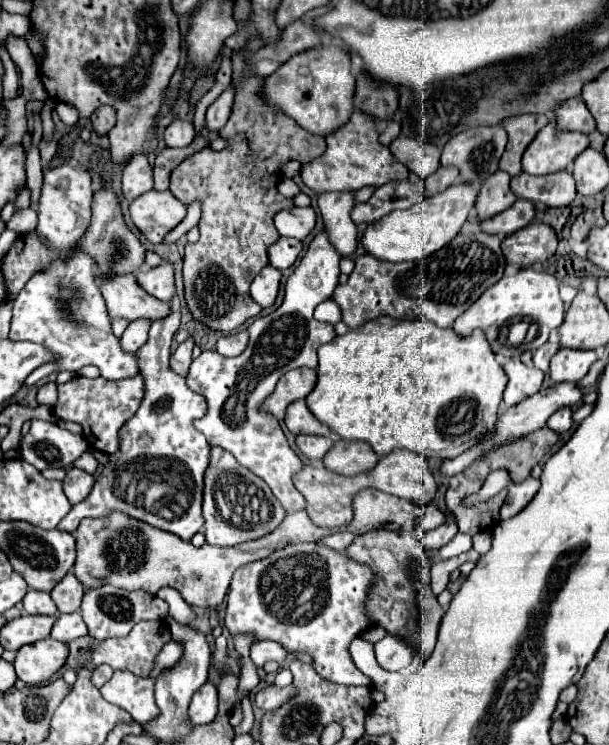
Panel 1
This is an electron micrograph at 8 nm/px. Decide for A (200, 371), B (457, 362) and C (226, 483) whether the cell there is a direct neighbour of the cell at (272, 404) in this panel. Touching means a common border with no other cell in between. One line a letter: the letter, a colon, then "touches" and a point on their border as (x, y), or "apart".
A: touches (275, 387)
B: touches (315, 384)
C: apart

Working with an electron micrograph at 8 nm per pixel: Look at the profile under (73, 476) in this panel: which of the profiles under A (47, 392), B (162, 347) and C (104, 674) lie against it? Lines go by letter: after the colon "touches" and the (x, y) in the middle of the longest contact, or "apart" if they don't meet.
A: apart
B: touches (87, 495)
C: apart

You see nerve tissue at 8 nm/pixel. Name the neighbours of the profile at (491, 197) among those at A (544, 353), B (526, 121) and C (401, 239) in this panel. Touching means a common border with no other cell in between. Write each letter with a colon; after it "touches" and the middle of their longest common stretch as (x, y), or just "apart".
A: apart
B: touches (506, 172)
C: touches (476, 198)

